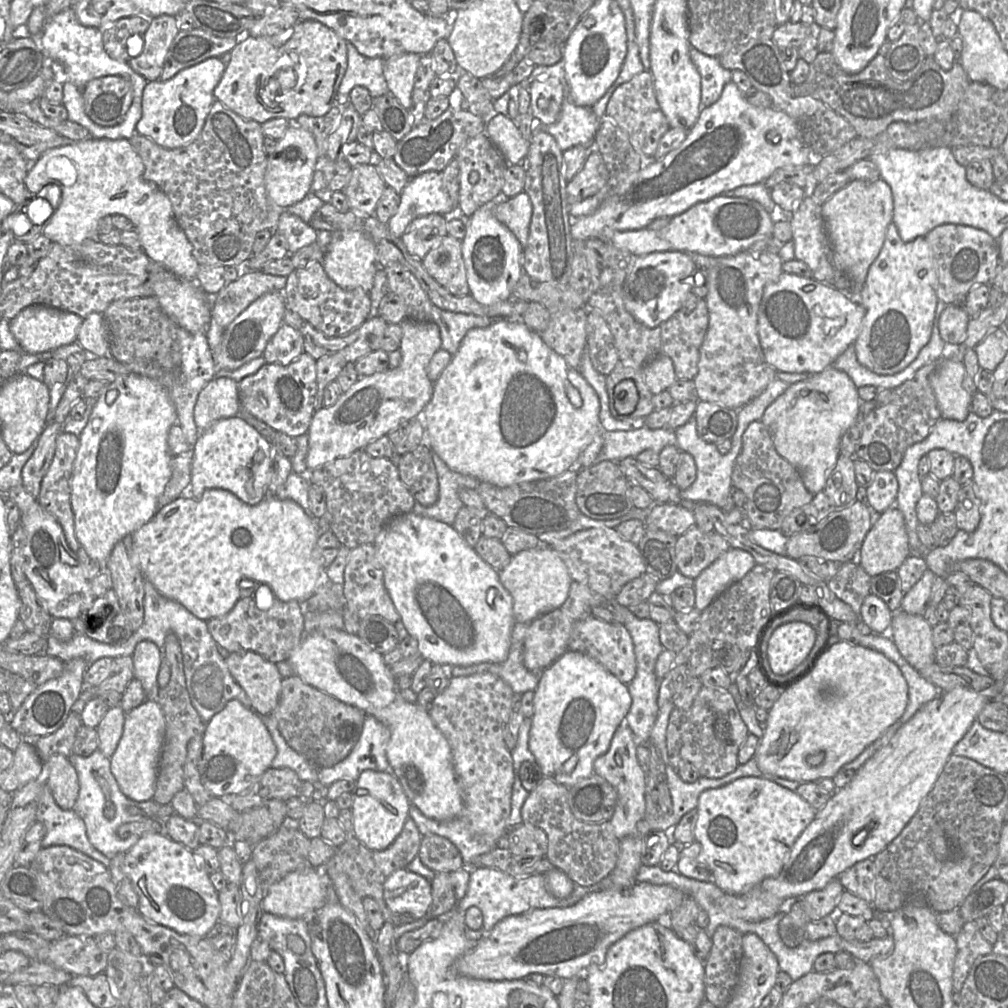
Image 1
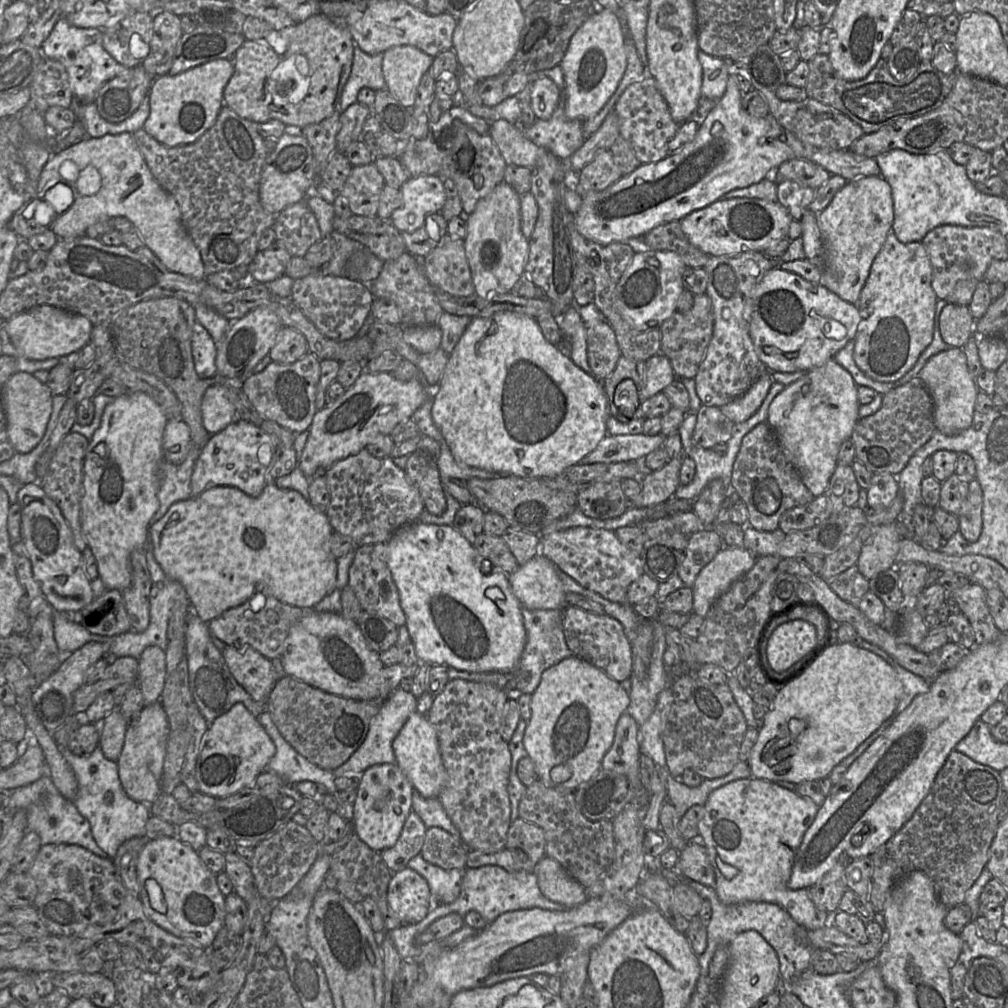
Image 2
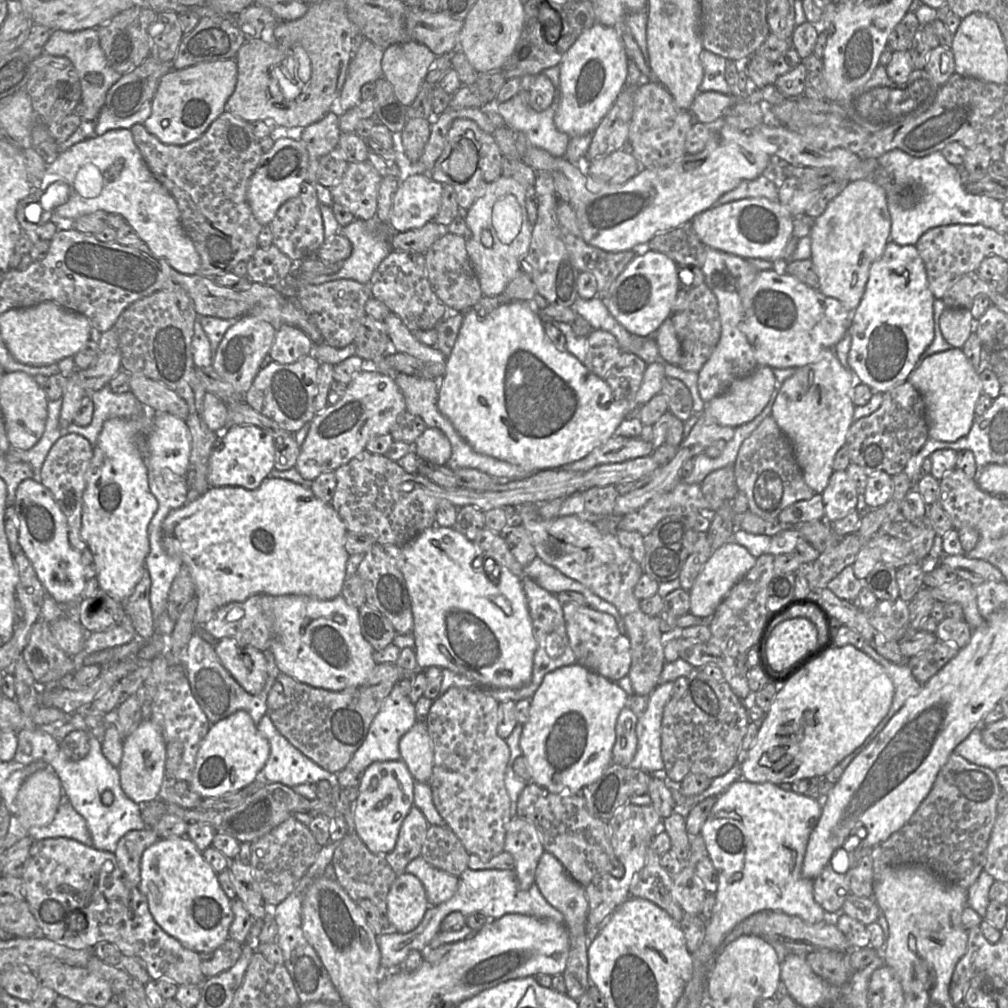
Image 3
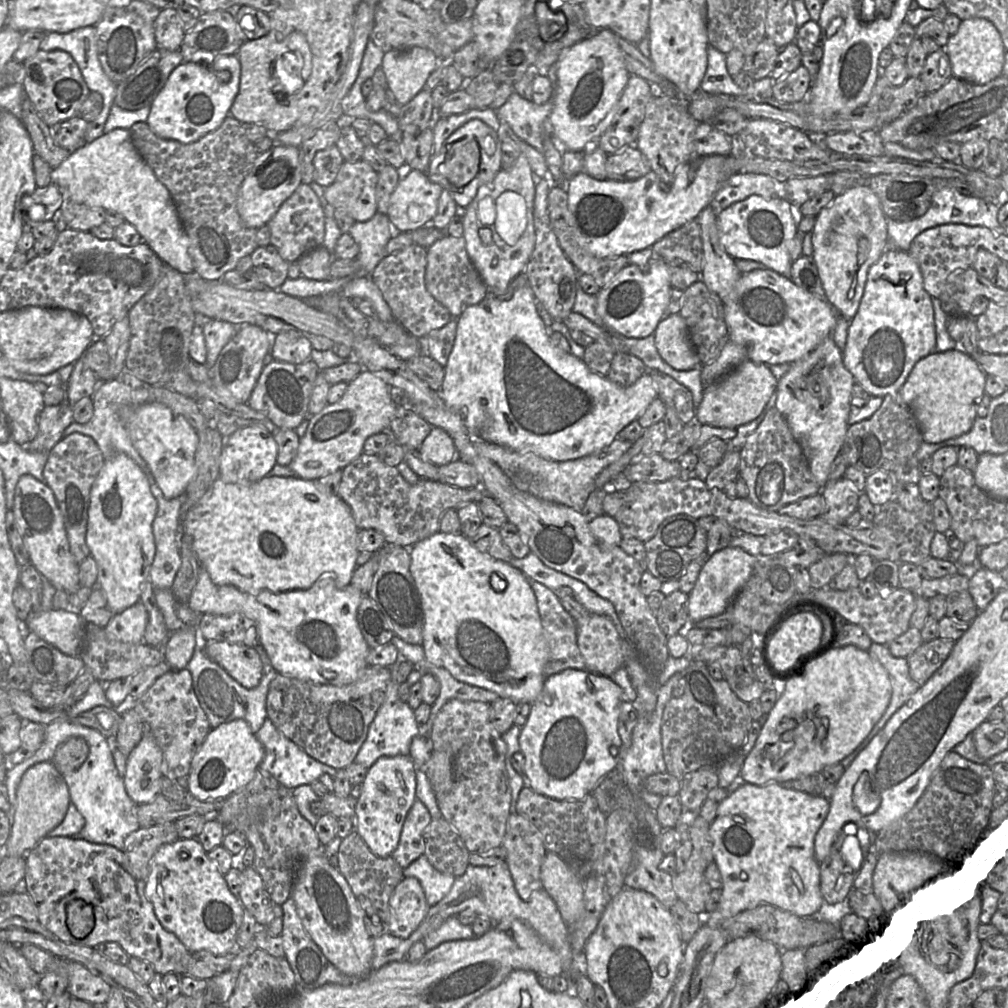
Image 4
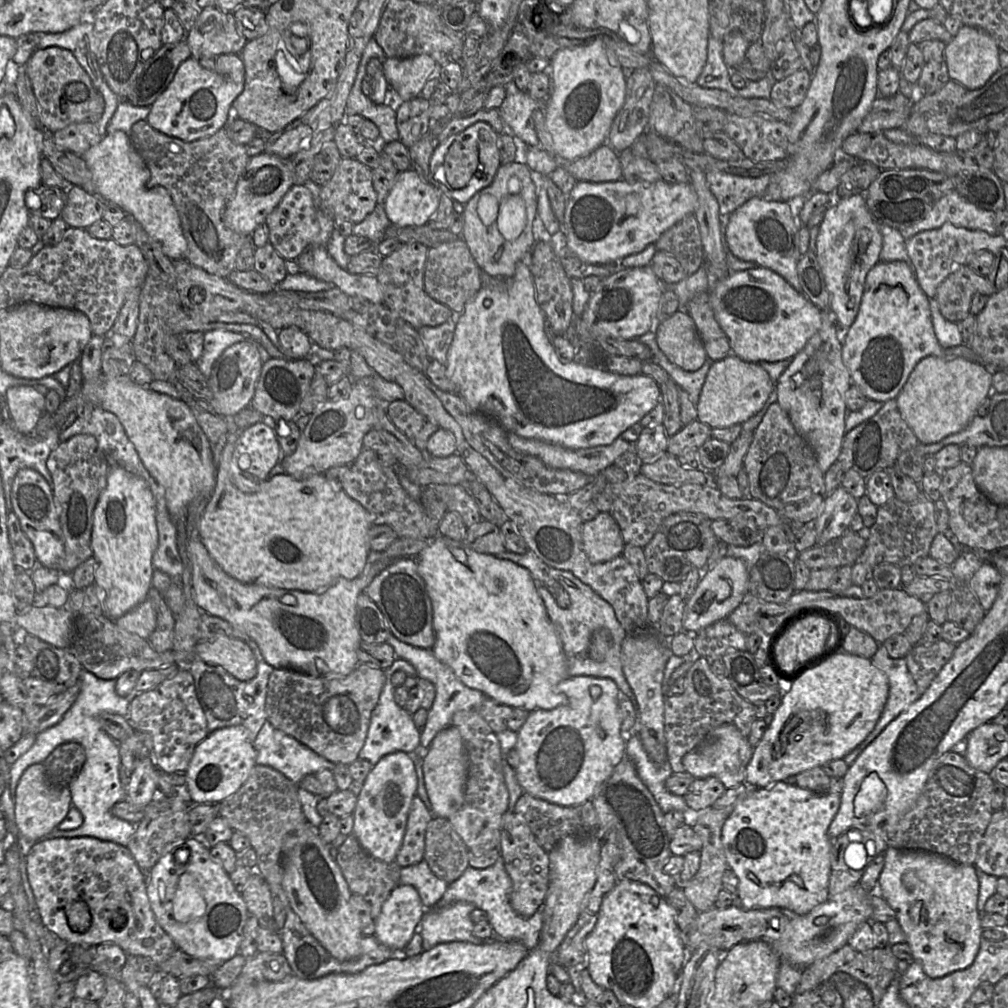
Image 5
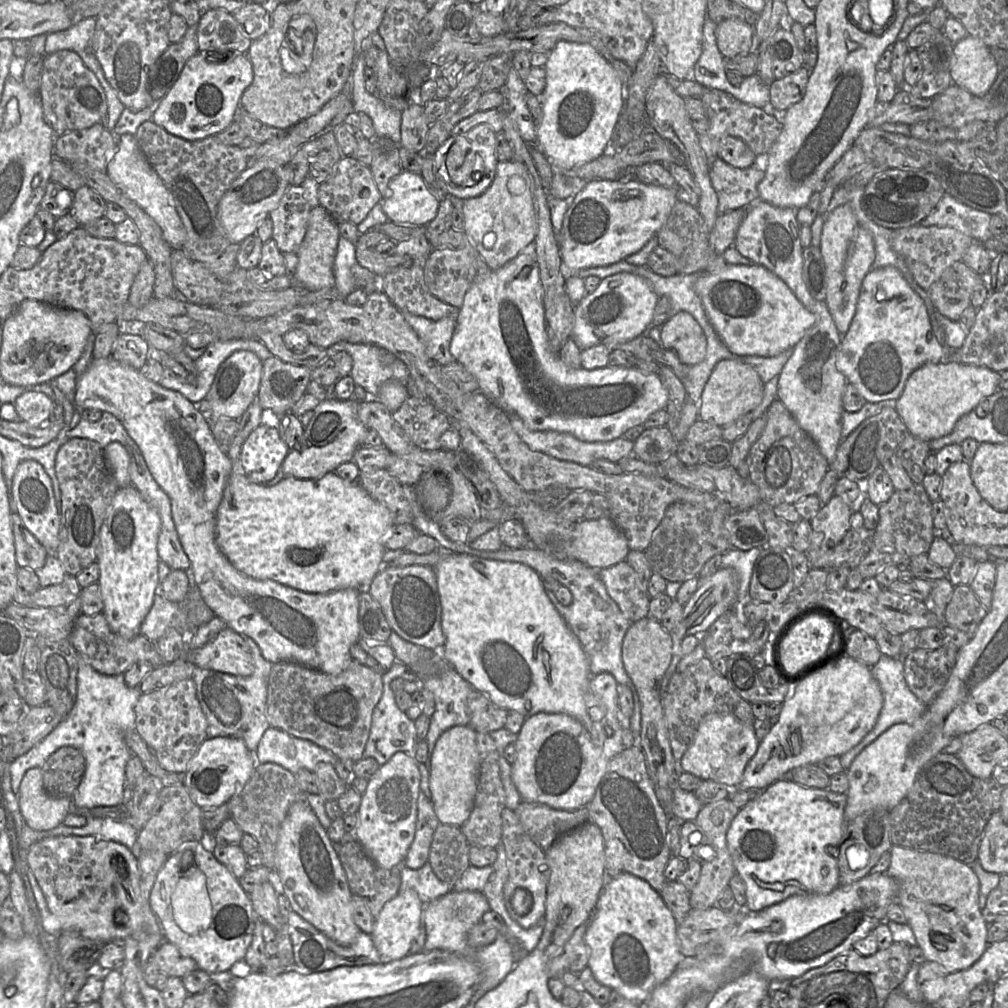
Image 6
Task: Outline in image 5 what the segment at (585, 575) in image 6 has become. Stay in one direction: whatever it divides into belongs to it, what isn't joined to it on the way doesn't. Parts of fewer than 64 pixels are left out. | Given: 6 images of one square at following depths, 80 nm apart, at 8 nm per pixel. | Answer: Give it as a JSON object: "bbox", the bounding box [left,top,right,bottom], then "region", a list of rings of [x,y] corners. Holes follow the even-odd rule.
{"bbox":[496,550,638,716],"region":[[[506,550],[496,557],[510,560],[526,568],[537,582],[538,593],[545,604],[547,614],[555,626],[562,642],[569,676],[583,675],[612,679],[616,682],[622,697],[629,698],[634,703],[638,716],[635,695],[627,682],[622,669],[621,645],[627,635],[627,631],[617,619],[612,605],[596,593],[589,585],[583,583],[573,573],[550,567],[531,550],[528,550],[525,554],[516,554]],[[549,581],[557,581],[559,585],[562,585],[565,591],[567,591],[571,599],[571,605],[568,609],[561,608],[556,601],[556,597],[552,595],[544,585]],[[601,627],[605,627],[611,632],[612,646],[603,661],[595,661],[590,658],[588,651],[593,632]]]}

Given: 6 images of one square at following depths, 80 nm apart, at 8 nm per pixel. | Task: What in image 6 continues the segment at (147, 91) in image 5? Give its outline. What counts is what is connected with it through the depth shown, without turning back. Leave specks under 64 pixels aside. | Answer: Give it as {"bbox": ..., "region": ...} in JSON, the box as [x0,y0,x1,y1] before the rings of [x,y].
{"bbox":[147,25,199,101],"region":[[[197,25],[188,26],[183,37],[175,43],[169,43],[162,55],[150,67],[147,78],[147,90],[154,101],[159,101],[178,79],[186,61],[199,52],[196,37]]]}

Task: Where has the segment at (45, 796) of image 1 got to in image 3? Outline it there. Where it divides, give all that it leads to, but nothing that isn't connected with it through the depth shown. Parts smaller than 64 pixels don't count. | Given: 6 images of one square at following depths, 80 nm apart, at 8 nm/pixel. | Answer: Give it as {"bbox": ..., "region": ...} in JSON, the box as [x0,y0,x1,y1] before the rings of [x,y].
{"bbox":[28,795,93,847],"region":[[[63,795],[53,821],[46,826],[32,827],[28,835],[34,840],[66,837],[86,846],[93,847],[86,820],[73,808],[70,800]]]}

